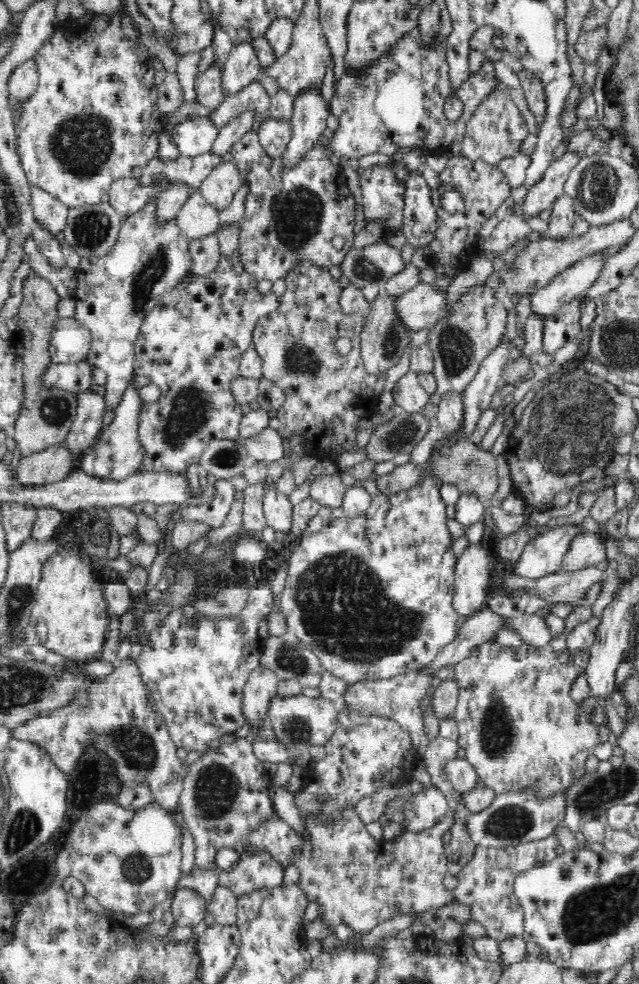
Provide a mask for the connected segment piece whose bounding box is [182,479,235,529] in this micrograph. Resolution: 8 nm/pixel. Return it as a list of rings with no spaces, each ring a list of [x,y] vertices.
[[[220,479],[214,484],[214,490],[214,498],[210,498],[205,504],[182,509],[183,518],[208,524],[211,529],[220,529],[225,524],[234,502],[235,487],[232,481]]]

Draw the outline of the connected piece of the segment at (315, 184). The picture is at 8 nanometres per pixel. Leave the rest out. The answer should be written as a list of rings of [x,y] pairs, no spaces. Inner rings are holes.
[[[250,130],[244,134],[232,149],[223,158],[230,159],[238,165],[243,179],[250,181],[250,194],[246,196],[245,211],[240,223],[239,244],[242,251],[242,263],[248,271],[256,273],[258,279],[272,281],[285,278],[294,266],[300,262],[313,264],[320,268],[329,268],[333,264],[338,266],[344,255],[352,248],[354,243],[354,196],[350,194],[350,184],[346,183],[346,175],[334,165],[324,153],[320,142],[315,145],[307,156],[298,162],[294,168],[283,168],[281,160],[270,158],[262,146],[256,131]]]

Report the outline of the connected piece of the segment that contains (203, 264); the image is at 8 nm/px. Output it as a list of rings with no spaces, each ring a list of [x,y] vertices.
[[[217,233],[189,240],[189,255],[192,263],[191,273],[205,275],[213,271],[223,255],[220,252]]]

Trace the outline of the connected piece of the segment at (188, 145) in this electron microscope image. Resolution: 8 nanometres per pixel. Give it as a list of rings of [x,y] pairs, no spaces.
[[[192,116],[176,124],[168,136],[180,155],[193,157],[211,151],[219,132],[209,117]]]

